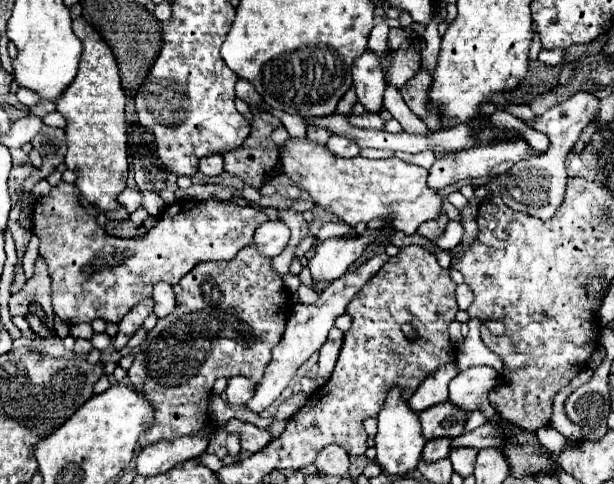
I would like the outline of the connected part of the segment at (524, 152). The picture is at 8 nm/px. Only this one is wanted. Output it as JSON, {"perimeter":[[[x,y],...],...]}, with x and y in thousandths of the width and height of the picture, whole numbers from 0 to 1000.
{"perimeter":[[[847,293],[847,298],[801,298],[801,302],[788,302],[788,306],[762,306],[762,314],[717,322],[697,351],[697,388],[713,393],[713,388],[723,388],[746,372],[756,372],[756,368],[779,372],[779,368],[798,368],[805,360],[821,360],[821,355],[827,355],[827,347],[834,347],[834,339],[840,339],[853,326],[863,326],[863,310],[866,306],[860,293]]]}

